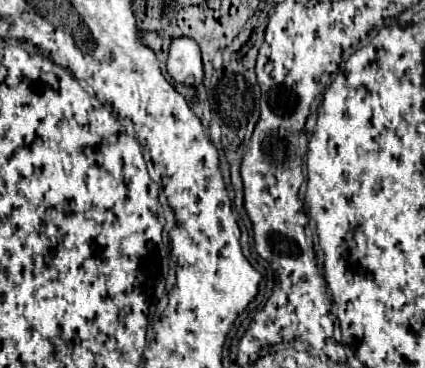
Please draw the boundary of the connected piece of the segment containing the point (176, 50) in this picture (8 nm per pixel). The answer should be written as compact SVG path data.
M189 37L173 39L169 47L167 71L175 79L175 83L197 87L203 81L203 65L199 45Z

